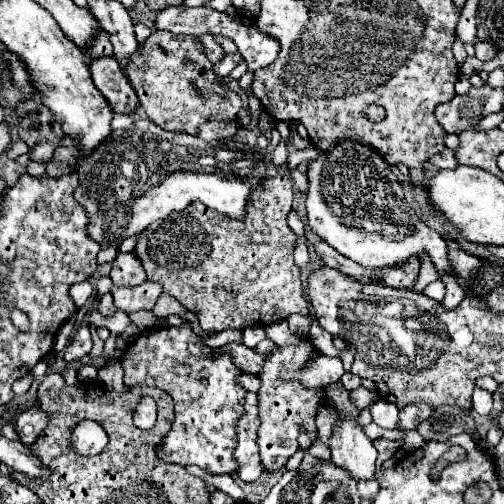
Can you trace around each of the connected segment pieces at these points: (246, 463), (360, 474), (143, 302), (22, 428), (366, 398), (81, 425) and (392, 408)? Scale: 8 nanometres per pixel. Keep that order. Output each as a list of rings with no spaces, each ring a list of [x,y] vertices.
[[[248,392],[246,412],[238,420],[238,448],[234,452],[238,460],[238,476],[244,482],[256,482],[262,474],[262,460],[258,458],[258,394]]]
[[[340,412],[328,444],[336,466],[350,470],[356,480],[374,478],[374,462],[378,452],[374,442],[366,436],[364,426],[358,424],[358,416]]]
[[[148,280],[140,286],[112,286],[110,292],[114,296],[116,308],[130,314],[138,310],[152,310],[158,296],[162,294],[162,286]]]
[[[32,406],[30,410],[24,410],[12,424],[18,430],[22,444],[34,444],[34,440],[46,428],[48,420],[50,416],[40,406]]]
[[[360,386],[360,388],[356,388],[356,390],[352,390],[350,392],[350,400],[354,402],[354,406],[358,408],[358,410],[362,410],[362,408],[366,408],[368,406],[368,402],[372,402],[372,392],[370,390],[366,390],[364,386]]]
[[[82,420],[74,426],[70,434],[70,448],[80,456],[96,456],[108,444],[106,430],[94,420]]]
[[[378,400],[374,406],[371,406],[370,413],[372,421],[382,426],[384,429],[393,430],[398,422],[398,408],[392,402]]]

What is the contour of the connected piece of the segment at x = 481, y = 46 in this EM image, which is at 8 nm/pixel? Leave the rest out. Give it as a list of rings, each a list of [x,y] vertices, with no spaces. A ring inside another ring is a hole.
[[[476,40],[474,50],[476,50],[476,58],[482,60],[482,62],[492,60],[496,56],[496,52],[498,52],[490,40]]]

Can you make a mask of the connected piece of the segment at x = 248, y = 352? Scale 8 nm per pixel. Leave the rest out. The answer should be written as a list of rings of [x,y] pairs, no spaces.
[[[228,344],[228,346],[222,346],[218,352],[230,352],[234,356],[232,358],[234,364],[240,366],[242,372],[250,372],[250,374],[258,374],[262,370],[262,364],[266,358],[244,344]]]

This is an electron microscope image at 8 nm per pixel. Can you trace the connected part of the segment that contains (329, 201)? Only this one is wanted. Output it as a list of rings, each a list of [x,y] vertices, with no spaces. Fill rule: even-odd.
[[[354,140],[338,142],[328,152],[320,150],[306,174],[310,178],[306,196],[308,226],[346,258],[364,268],[380,268],[386,264],[402,264],[410,256],[428,252],[438,272],[454,272],[444,238],[420,220],[414,204],[406,200],[392,166],[374,148],[366,148]]]

